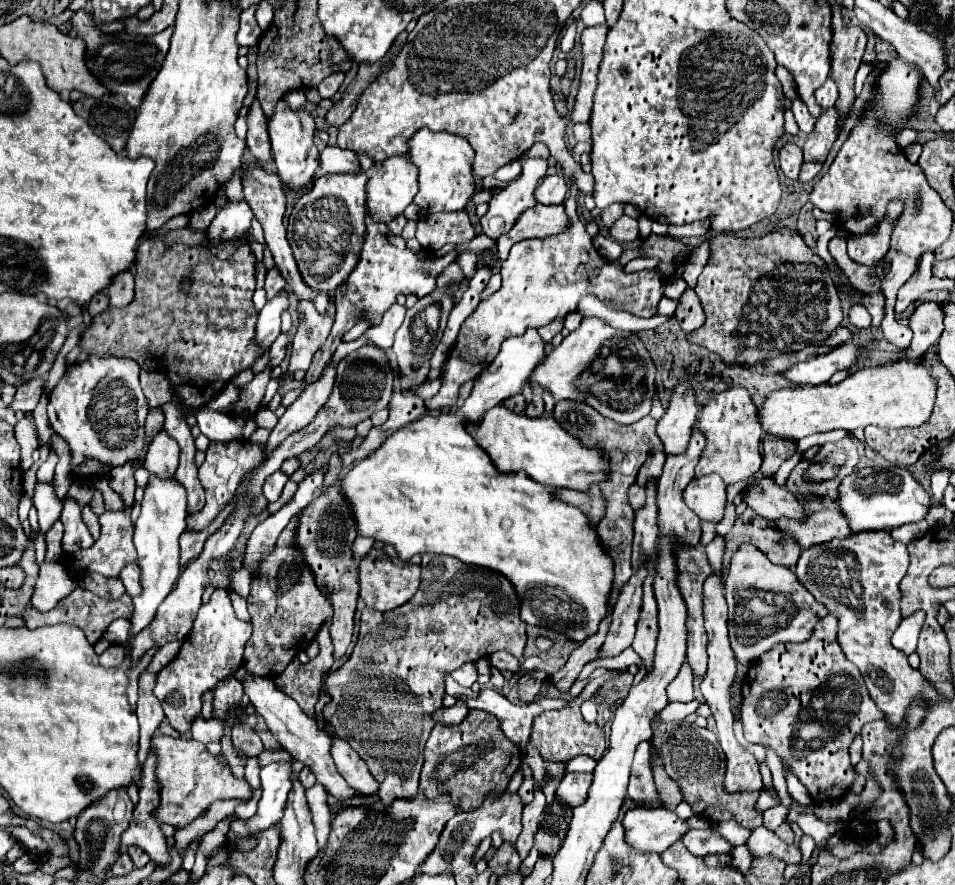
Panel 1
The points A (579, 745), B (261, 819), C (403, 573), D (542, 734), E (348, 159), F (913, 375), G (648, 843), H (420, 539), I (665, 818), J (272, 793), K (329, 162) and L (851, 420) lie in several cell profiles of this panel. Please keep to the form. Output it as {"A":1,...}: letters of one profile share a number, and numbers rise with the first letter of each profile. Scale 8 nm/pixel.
{"A":1,"B":2,"C":3,"D":1,"E":4,"F":5,"G":6,"H":7,"I":6,"J":2,"K":4,"L":5}

